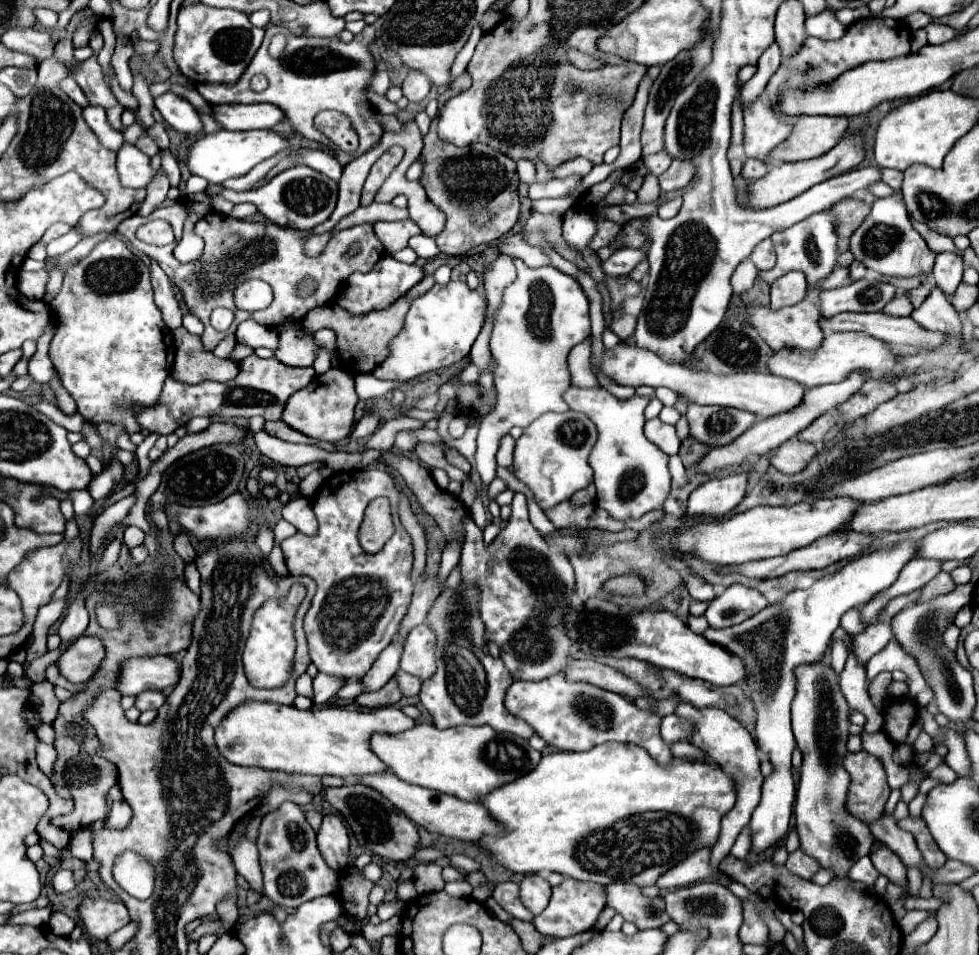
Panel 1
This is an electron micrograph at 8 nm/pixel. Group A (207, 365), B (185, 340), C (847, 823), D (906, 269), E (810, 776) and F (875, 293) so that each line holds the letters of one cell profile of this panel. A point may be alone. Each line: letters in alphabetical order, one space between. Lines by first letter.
A B
C E
D
F

